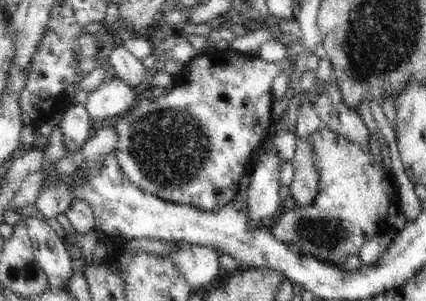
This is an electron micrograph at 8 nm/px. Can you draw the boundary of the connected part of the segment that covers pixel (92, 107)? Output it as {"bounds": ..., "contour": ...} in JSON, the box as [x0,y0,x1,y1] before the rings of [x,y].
{"bounds":[85,76,136,123],"contour":[[[116,76],[89,93],[85,103],[89,119],[102,123],[115,123],[130,111],[136,99],[136,91],[126,81]]]}

